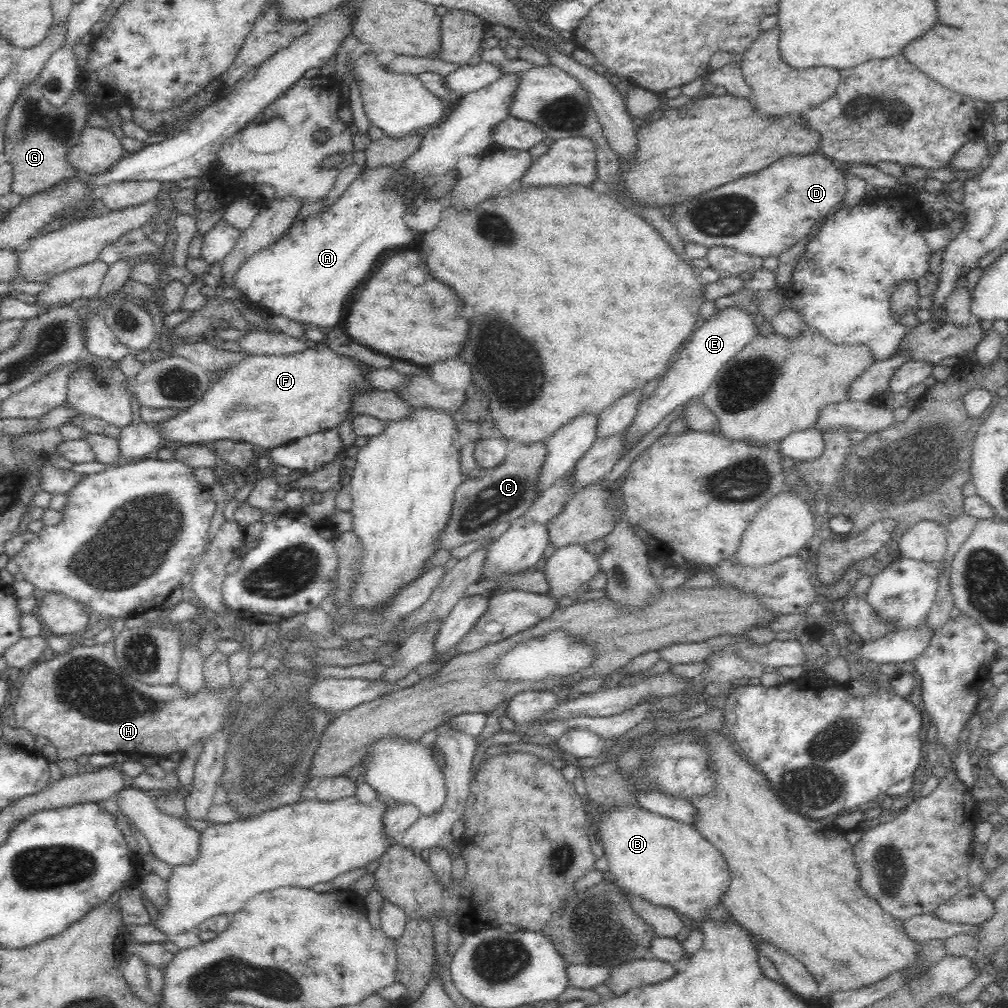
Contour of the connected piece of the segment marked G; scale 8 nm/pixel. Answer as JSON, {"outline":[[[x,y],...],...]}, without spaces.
{"outline":[[[34,83],[27,84],[10,107],[4,130],[4,151],[1,160],[8,162],[12,167],[11,191],[27,199],[29,196],[56,186],[64,179],[76,179],[76,181],[84,179],[85,181],[92,176],[88,172],[74,168],[67,159],[67,154],[74,148],[75,144],[78,144],[80,134],[86,128],[86,119],[91,112],[90,99],[88,99],[88,95],[80,87],[75,89],[75,92],[68,98],[66,104],[52,106],[42,96],[40,89]]]}

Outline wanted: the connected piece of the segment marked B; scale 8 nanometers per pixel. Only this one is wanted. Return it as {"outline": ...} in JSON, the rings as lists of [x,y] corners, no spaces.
{"outline":[[[639,806],[602,808],[600,814],[602,816],[598,816],[598,839],[608,859],[610,876],[620,888],[628,894],[644,897],[649,903],[678,910],[694,920],[707,920],[707,914],[720,905],[719,896],[728,890],[731,879],[723,855],[698,833],[698,829],[691,824],[653,814]]]}

